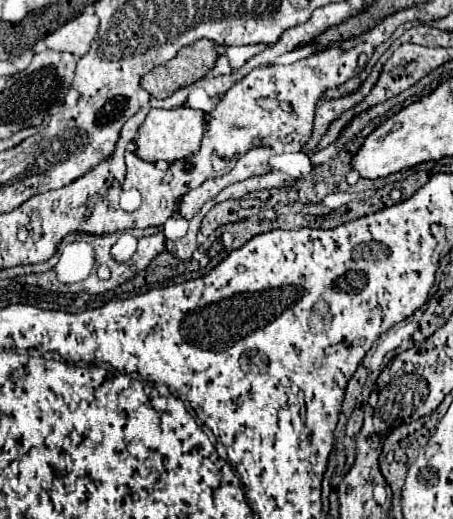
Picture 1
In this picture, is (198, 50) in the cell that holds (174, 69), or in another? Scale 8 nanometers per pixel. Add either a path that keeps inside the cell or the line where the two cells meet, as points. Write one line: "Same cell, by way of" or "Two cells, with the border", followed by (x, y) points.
Same cell, by way of (186, 64)

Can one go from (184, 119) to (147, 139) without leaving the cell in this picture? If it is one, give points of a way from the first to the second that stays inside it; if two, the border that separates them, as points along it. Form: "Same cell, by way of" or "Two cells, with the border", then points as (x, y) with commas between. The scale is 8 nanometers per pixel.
Same cell, by way of (168, 134)

